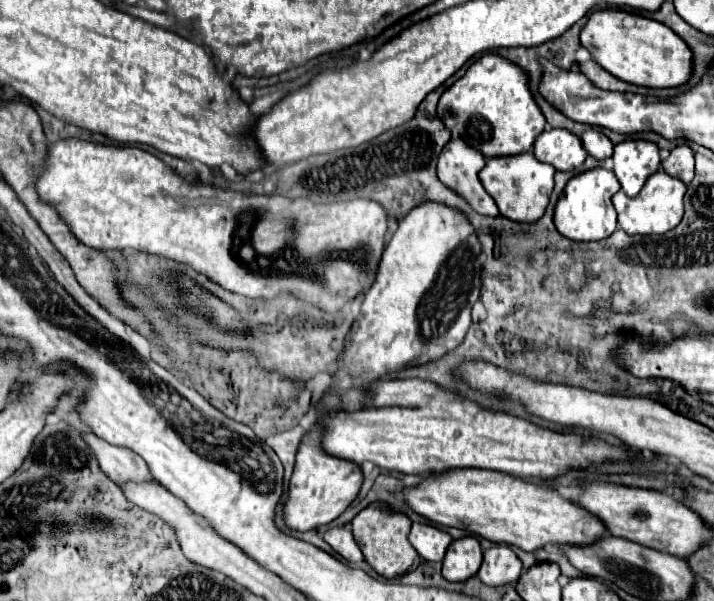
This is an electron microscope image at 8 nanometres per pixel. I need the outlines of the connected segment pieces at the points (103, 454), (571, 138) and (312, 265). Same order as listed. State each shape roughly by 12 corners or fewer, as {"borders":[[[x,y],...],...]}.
{"borders":[[[86,433],[102,471],[118,485],[154,481],[136,453]],[[546,129],[534,155],[558,171],[574,171],[588,157],[566,129]],[[48,145],[76,239],[338,313],[384,251],[376,201],[196,185],[156,155]]]}

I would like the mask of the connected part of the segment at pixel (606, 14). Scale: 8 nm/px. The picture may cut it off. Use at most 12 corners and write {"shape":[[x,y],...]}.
{"shape":[[596,9],[580,41],[634,85],[682,87],[692,51],[670,27]]}

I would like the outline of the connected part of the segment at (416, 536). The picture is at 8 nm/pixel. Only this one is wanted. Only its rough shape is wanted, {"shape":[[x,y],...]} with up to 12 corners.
{"shape":[[412,523],[410,543],[426,561],[442,561],[452,537]]}

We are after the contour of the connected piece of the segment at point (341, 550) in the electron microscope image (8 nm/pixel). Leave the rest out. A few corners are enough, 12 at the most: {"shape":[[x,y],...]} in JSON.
{"shape":[[334,527],[326,541],[346,561],[364,559],[350,527]]}

